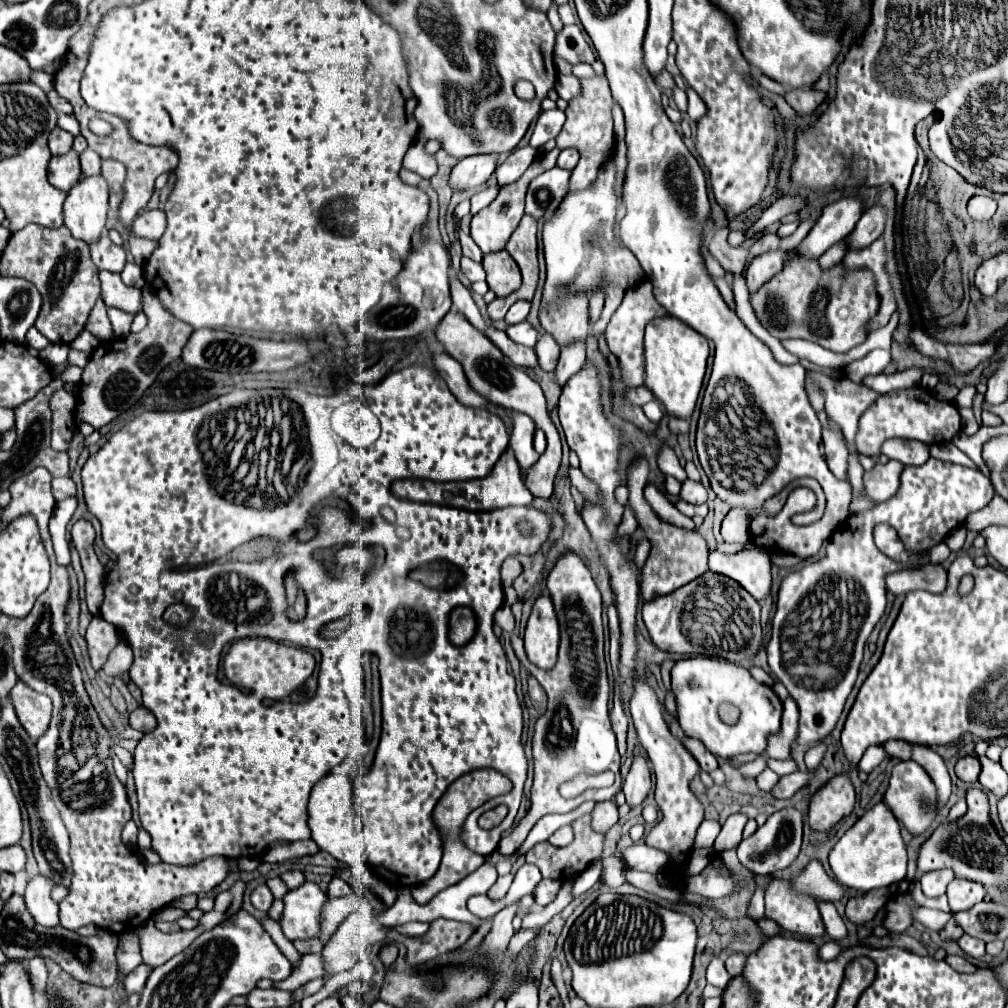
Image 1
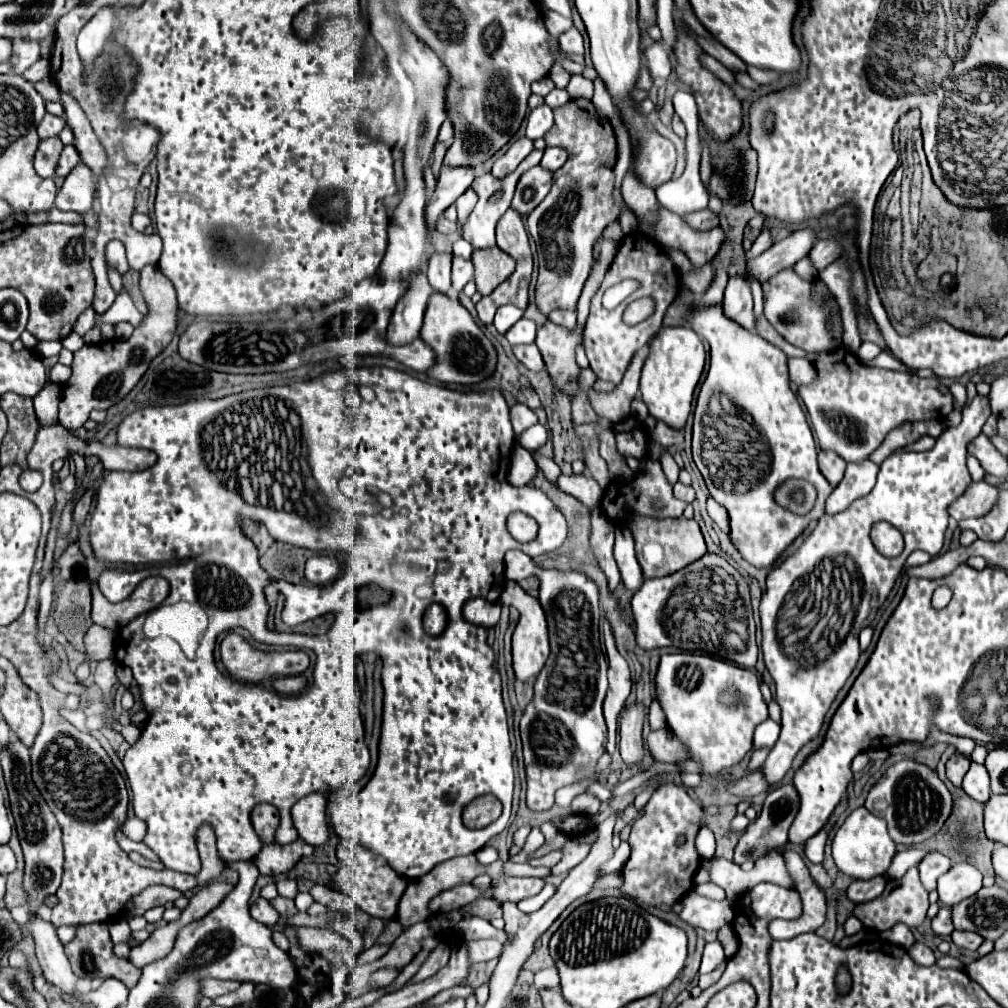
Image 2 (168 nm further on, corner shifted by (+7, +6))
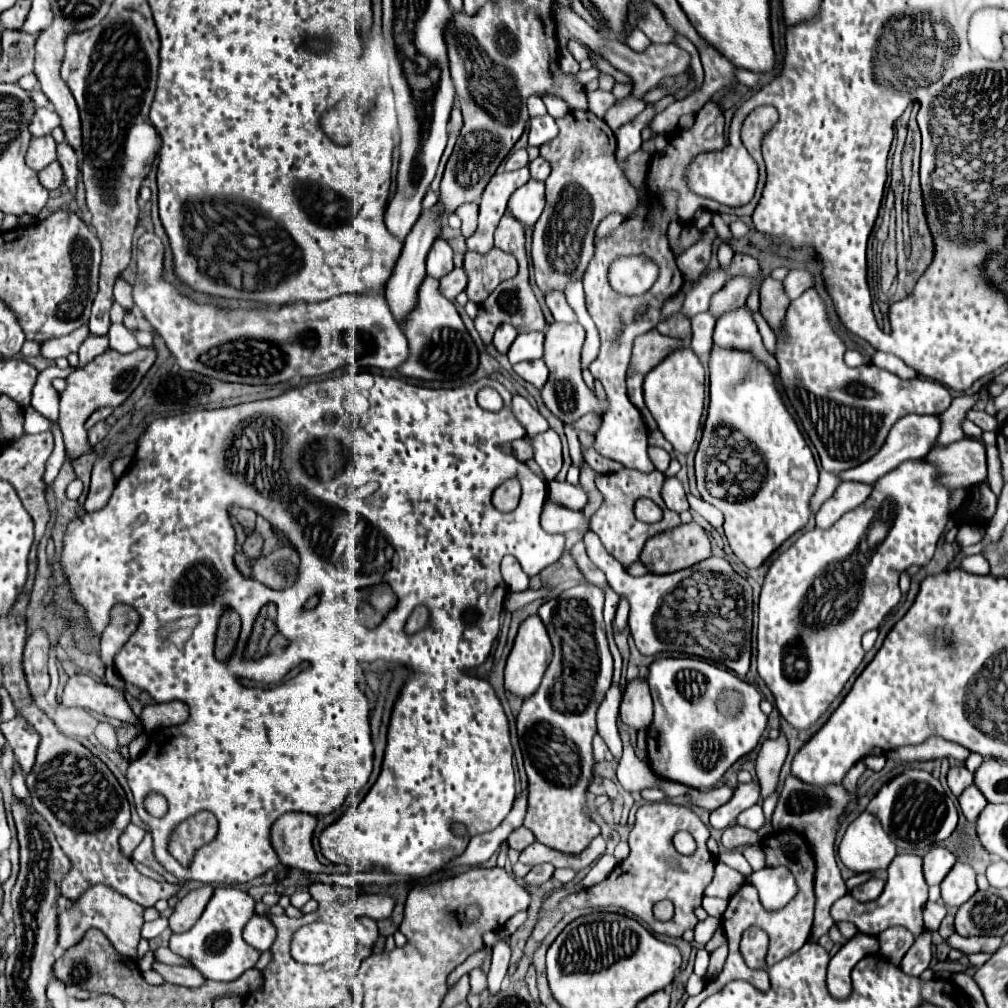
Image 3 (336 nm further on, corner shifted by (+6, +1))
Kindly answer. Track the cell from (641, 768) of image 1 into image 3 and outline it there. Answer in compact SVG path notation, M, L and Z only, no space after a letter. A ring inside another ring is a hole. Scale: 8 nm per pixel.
M646 679L628 681L620 703L620 719L632 729L644 729L652 723L652 697Z

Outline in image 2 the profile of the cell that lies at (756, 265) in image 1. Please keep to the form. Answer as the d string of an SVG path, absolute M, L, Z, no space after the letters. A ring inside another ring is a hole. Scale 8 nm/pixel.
M737 274L729 278L729 284L725 288L725 298L723 298L723 310L729 318L733 318L743 328L751 330L755 326L751 286L745 274Z

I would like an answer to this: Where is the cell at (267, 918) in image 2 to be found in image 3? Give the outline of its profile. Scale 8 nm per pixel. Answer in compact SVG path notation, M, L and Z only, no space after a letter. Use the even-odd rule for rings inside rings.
M254 915L250 921L248 921L248 925L244 927L244 941L250 945L250 947L254 947L256 951L260 951L260 953L264 953L264 951L268 951L270 947L272 947L272 943L274 943L274 925L266 919L266 917L262 917L262 915Z

